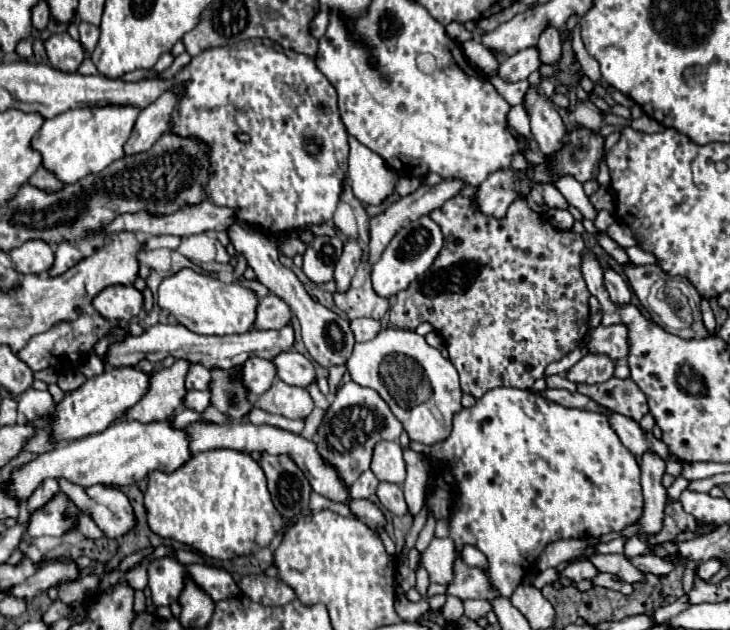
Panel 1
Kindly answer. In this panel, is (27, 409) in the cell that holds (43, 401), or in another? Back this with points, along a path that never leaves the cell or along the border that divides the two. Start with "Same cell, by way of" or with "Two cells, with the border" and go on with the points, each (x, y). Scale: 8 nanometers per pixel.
Same cell, by way of (28, 408)

